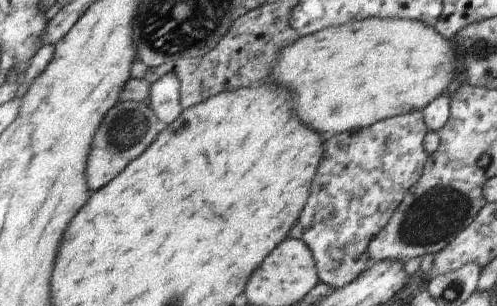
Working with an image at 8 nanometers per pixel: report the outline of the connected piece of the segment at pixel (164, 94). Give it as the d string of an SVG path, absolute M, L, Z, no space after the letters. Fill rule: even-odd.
M165 74L150 85L150 107L166 126L173 124L184 110L180 96L180 82L175 74Z

